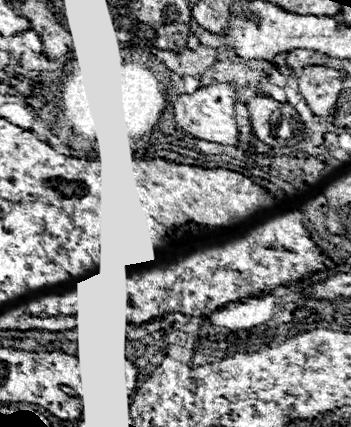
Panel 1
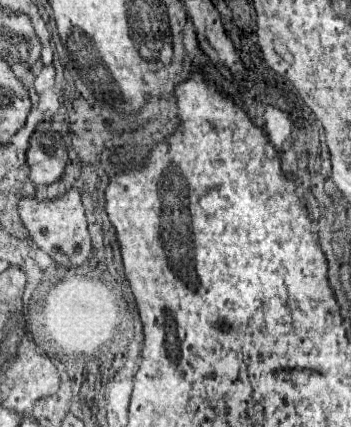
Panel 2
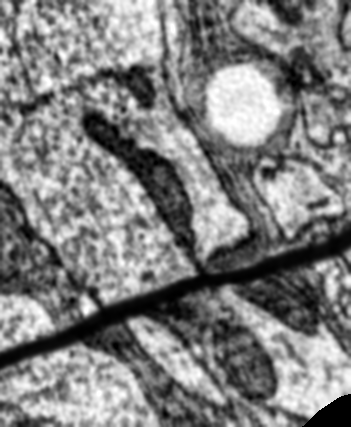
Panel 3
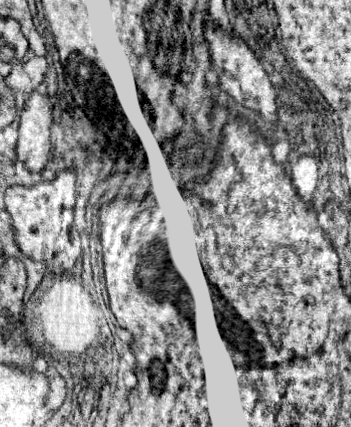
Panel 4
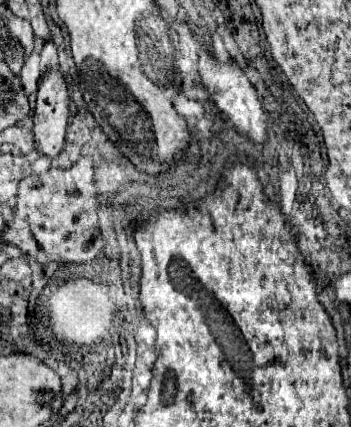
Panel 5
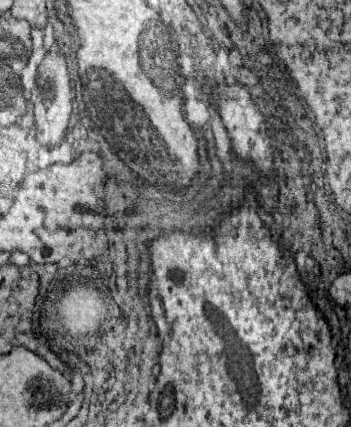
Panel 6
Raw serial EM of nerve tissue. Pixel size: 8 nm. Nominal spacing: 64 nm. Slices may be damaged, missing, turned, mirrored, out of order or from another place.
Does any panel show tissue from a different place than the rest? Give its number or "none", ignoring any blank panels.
none

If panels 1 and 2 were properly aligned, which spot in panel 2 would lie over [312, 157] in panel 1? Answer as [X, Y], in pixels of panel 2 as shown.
[66, 117]

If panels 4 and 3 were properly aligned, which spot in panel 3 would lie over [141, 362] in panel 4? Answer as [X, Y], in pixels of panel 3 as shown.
[155, 80]

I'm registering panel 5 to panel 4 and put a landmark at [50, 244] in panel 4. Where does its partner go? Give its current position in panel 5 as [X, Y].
[60, 241]

